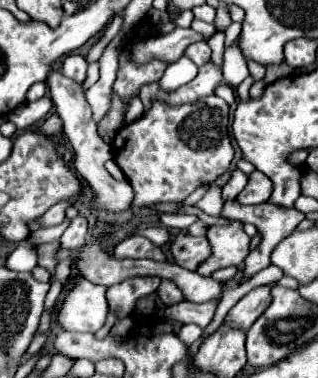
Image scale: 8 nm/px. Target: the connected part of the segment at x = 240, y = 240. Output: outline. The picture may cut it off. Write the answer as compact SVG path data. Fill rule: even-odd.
M229 221L227 227L209 227L207 239L213 247L213 253L197 269L197 273L203 277L211 277L213 271L229 265L241 265L250 253L251 238L239 221Z

